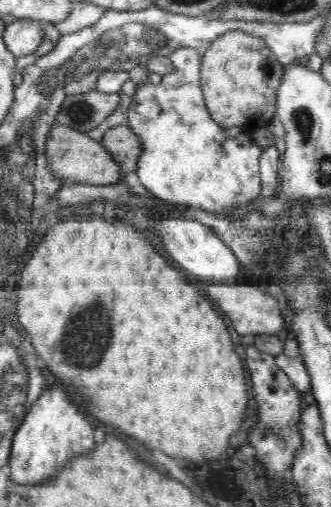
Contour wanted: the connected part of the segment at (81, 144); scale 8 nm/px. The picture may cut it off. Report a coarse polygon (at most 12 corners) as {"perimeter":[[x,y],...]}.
{"perimeter":[[54,122],[50,158],[66,182],[127,175],[100,142]]}

